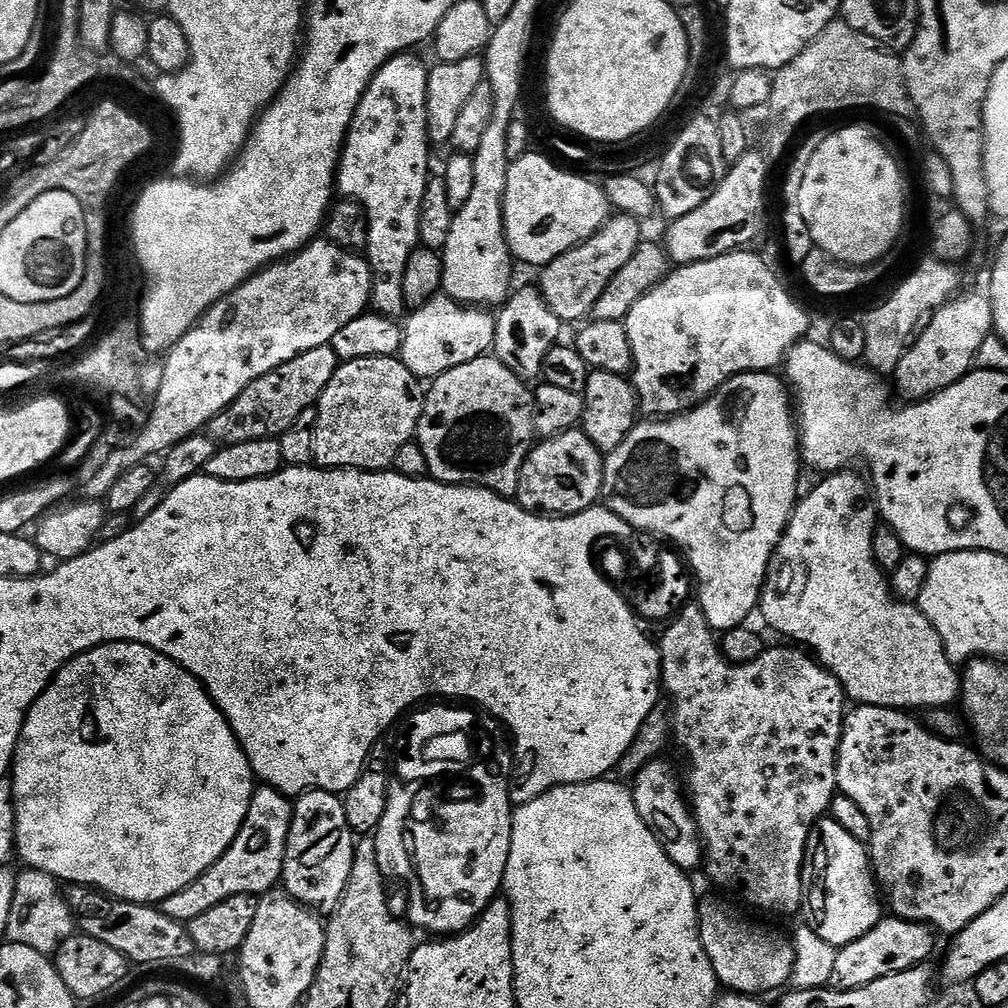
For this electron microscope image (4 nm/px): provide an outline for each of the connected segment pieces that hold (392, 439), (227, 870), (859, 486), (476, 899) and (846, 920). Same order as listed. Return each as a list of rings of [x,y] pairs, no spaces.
[[[396,356],[343,361],[314,405],[313,461],[321,468],[360,468],[363,472],[391,469],[398,450],[413,443],[425,395],[425,385]]]
[[[267,786],[257,787],[252,793],[250,810],[246,814],[234,842],[226,850],[226,854],[222,854],[222,858],[218,858],[218,862],[214,862],[214,866],[210,866],[210,870],[206,870],[190,886],[178,890],[178,894],[170,894],[170,898],[166,898],[159,904],[159,910],[164,912],[166,917],[187,926],[191,920],[198,918],[198,914],[206,914],[206,910],[210,910],[210,906],[218,906],[218,902],[226,902],[226,898],[234,898],[238,894],[259,897],[263,893],[272,891],[281,883],[284,875],[284,851],[288,845],[293,807],[293,801],[289,797],[283,796],[278,790]]]
[[[852,471],[825,475],[817,488],[799,497],[776,555],[772,557],[774,574],[764,579],[759,615],[764,615],[765,622],[774,631],[811,650],[815,659],[836,675],[844,687],[845,697],[849,701],[856,700],[852,702],[857,705],[901,710],[935,710],[955,705],[962,691],[957,665],[949,660],[942,638],[926,614],[915,603],[897,598],[890,587],[889,577],[878,566],[872,537],[878,526],[874,493],[869,481]]]
[[[508,784],[487,785],[486,791],[483,787],[476,788],[476,800],[452,800],[452,804],[444,804],[444,800],[440,800],[440,796],[435,790],[425,791],[420,796],[396,796],[389,795],[386,802],[386,814],[382,814],[382,822],[377,826],[374,833],[376,849],[378,850],[378,866],[385,877],[392,878],[397,872],[400,876],[408,879],[408,916],[413,929],[425,928],[426,931],[432,932],[437,937],[453,935],[457,932],[464,931],[465,928],[471,928],[484,911],[487,910],[489,904],[501,895],[502,885],[504,883],[504,875],[506,874],[506,862],[510,858],[510,838],[512,837],[512,814],[514,805],[512,799],[508,797]]]
[[[821,818],[812,828],[804,855],[804,882],[806,908],[812,911],[811,923],[819,938],[830,946],[837,950],[844,948],[878,926],[882,918],[882,896],[870,867],[869,849],[842,830],[834,819]]]

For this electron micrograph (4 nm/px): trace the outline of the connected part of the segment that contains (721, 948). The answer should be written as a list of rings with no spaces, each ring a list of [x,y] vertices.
[[[701,899],[699,906],[702,946],[714,966],[717,981],[725,989],[759,997],[764,994],[760,992],[772,992],[780,987],[783,989],[783,984],[791,981],[795,964],[795,946],[791,939],[783,940],[768,928],[740,924],[739,918],[728,909],[724,900]]]

